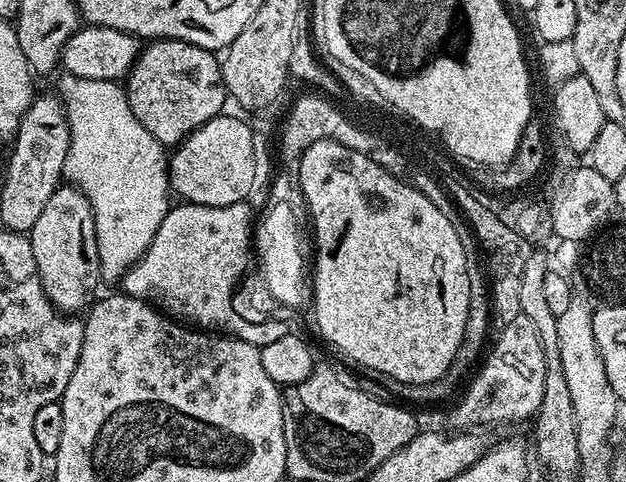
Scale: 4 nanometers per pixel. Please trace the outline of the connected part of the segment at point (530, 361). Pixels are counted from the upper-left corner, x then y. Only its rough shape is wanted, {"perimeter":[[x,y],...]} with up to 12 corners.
{"perimeter":[[523,313],[506,322],[451,413],[456,430],[531,419],[546,363]]}

